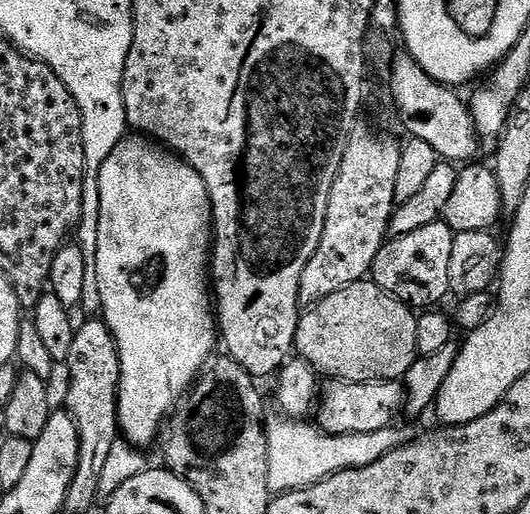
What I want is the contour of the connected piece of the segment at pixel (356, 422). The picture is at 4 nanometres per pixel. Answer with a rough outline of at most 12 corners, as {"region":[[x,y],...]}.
{"region":[[397,380],[331,382],[317,404],[328,436],[373,434],[405,408]]}

